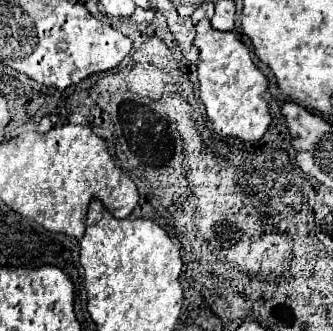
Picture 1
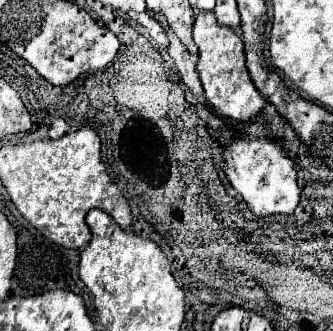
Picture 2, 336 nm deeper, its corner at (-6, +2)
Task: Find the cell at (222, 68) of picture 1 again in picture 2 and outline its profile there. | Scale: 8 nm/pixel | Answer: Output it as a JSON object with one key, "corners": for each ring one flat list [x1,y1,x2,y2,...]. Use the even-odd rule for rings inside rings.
{"corners":[[197,12,193,26,193,40,199,46,197,72,205,90,207,104,225,118,239,122,253,120,265,108,267,100,261,94,257,96,257,88,249,78,249,72,245,68,241,38,231,28,219,26,213,12]]}

